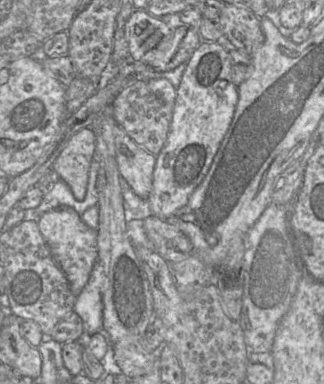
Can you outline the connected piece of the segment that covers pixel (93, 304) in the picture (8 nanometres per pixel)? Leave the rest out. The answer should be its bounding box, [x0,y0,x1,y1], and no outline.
[73,262,105,336]

